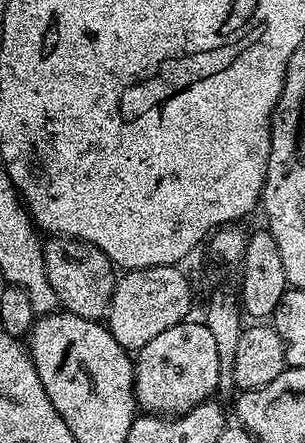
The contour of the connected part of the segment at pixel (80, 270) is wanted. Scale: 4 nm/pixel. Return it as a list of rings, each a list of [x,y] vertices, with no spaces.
[[[52,236],[43,243],[46,276],[54,288],[57,303],[67,313],[100,322],[107,315],[108,305],[118,281],[117,267],[104,255],[104,250],[80,238]]]

